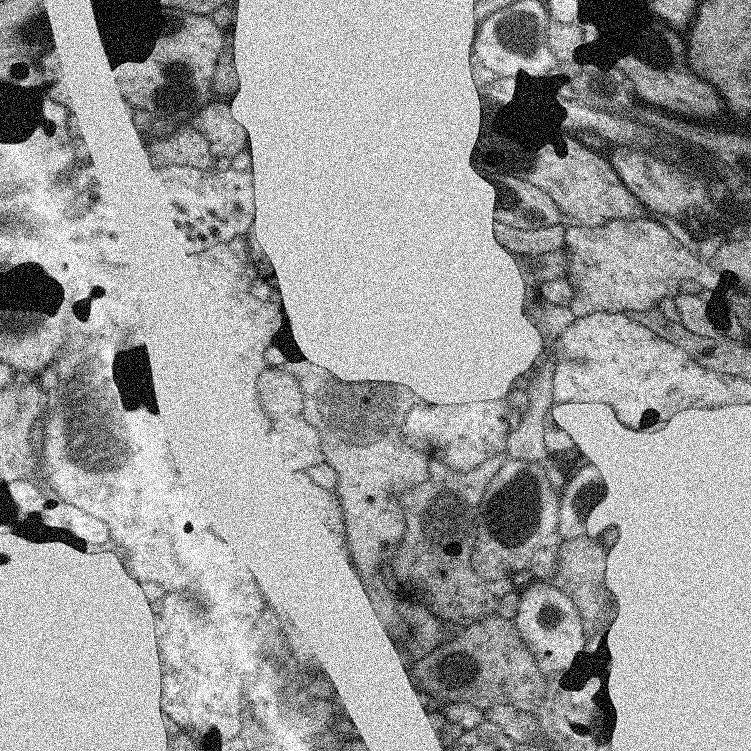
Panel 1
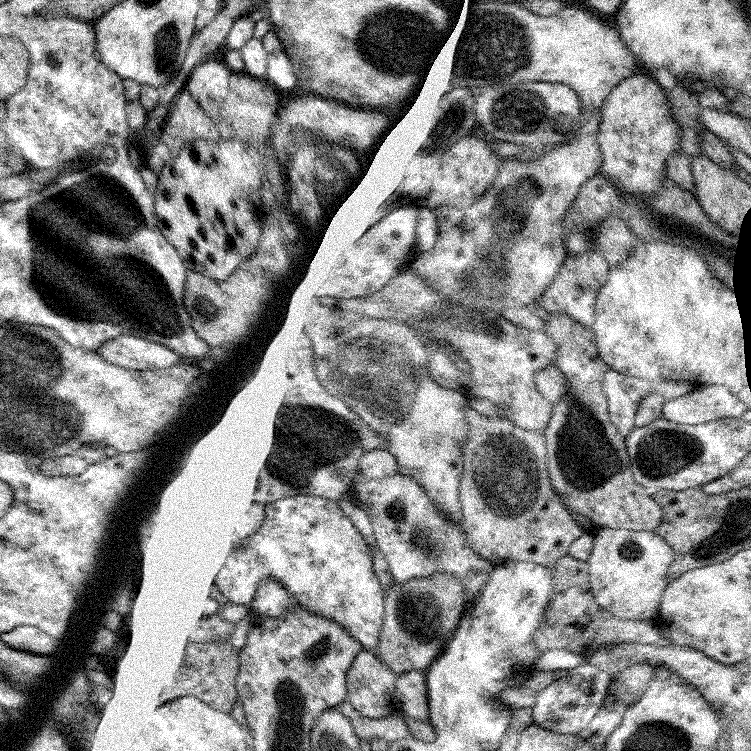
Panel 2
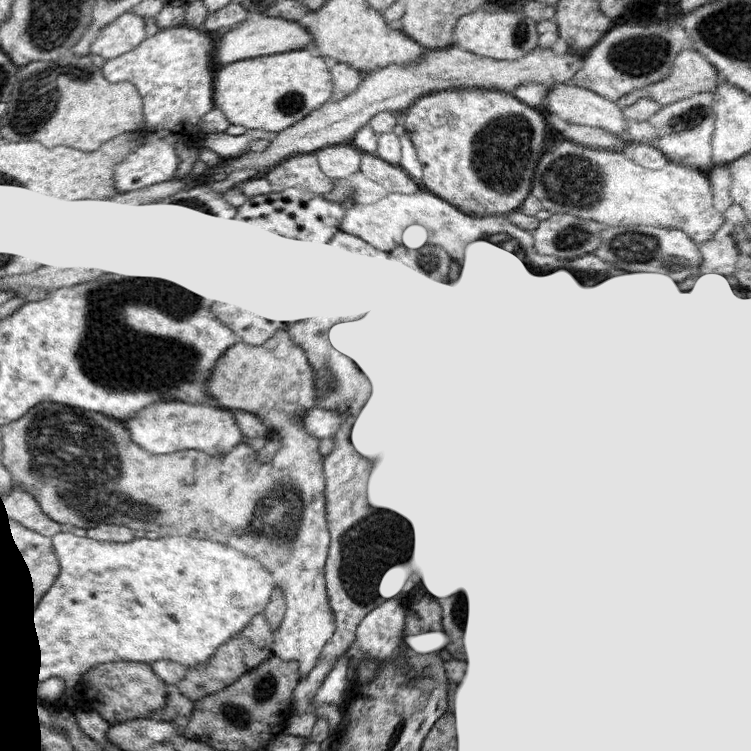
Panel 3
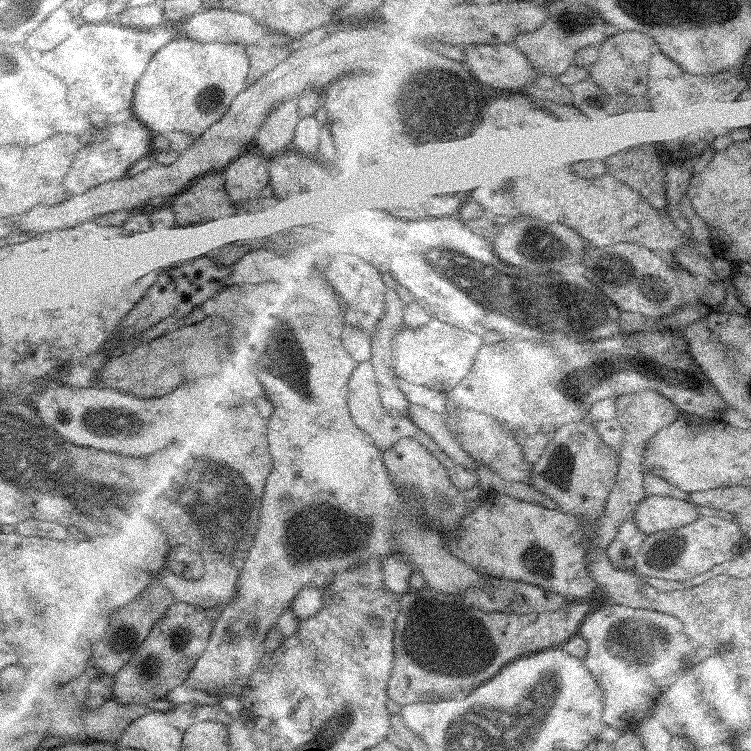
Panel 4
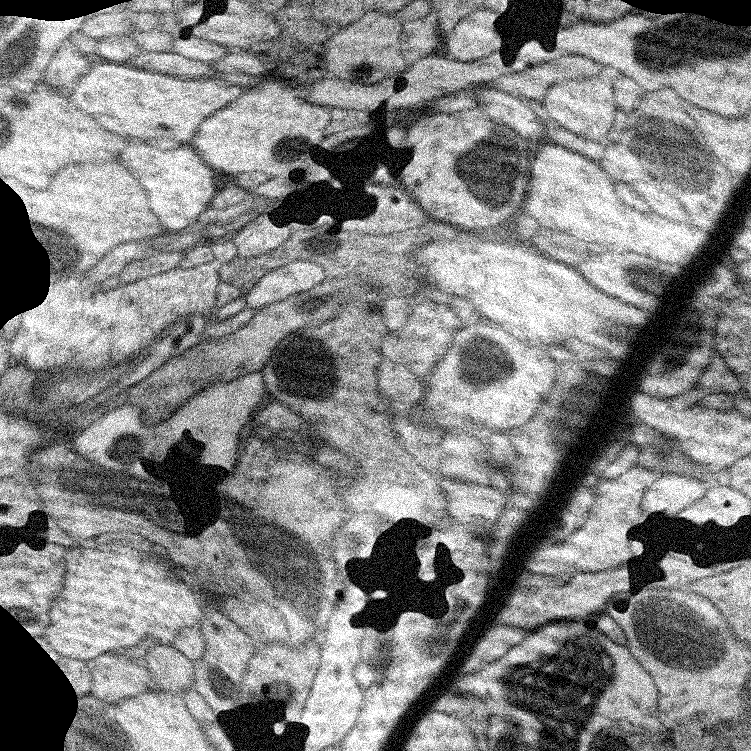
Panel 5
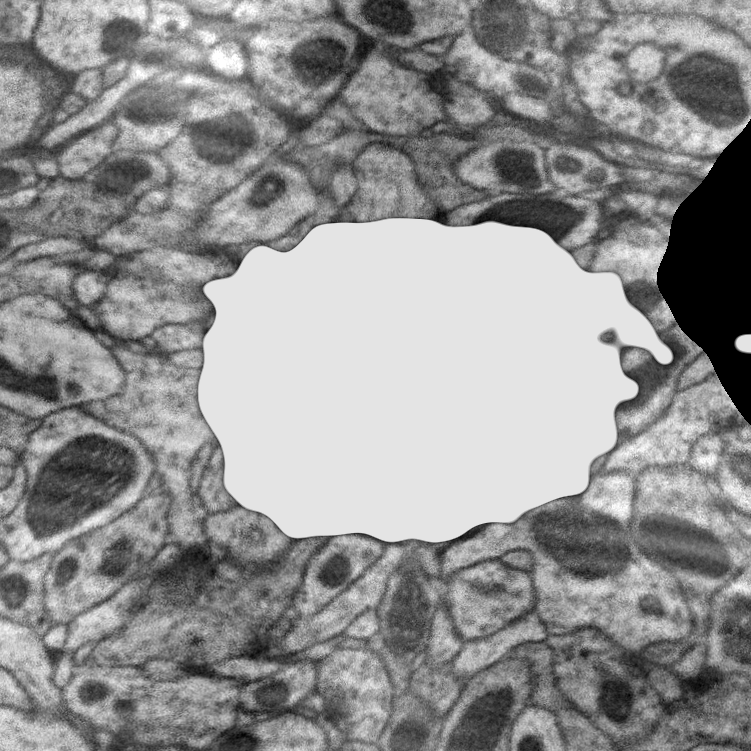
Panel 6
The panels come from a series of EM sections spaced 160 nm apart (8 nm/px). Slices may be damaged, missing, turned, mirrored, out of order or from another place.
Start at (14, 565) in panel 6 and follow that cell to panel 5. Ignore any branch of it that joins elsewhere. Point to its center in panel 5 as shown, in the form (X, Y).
(227, 642)

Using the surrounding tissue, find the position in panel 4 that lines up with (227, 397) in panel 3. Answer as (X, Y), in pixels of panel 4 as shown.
(155, 386)

